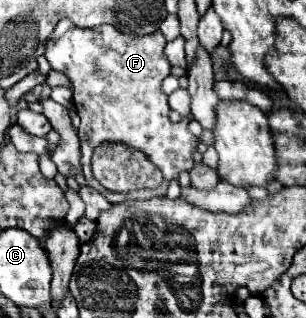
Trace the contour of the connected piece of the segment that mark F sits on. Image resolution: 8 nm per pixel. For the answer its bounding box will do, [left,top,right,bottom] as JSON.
[45,20,197,204]

